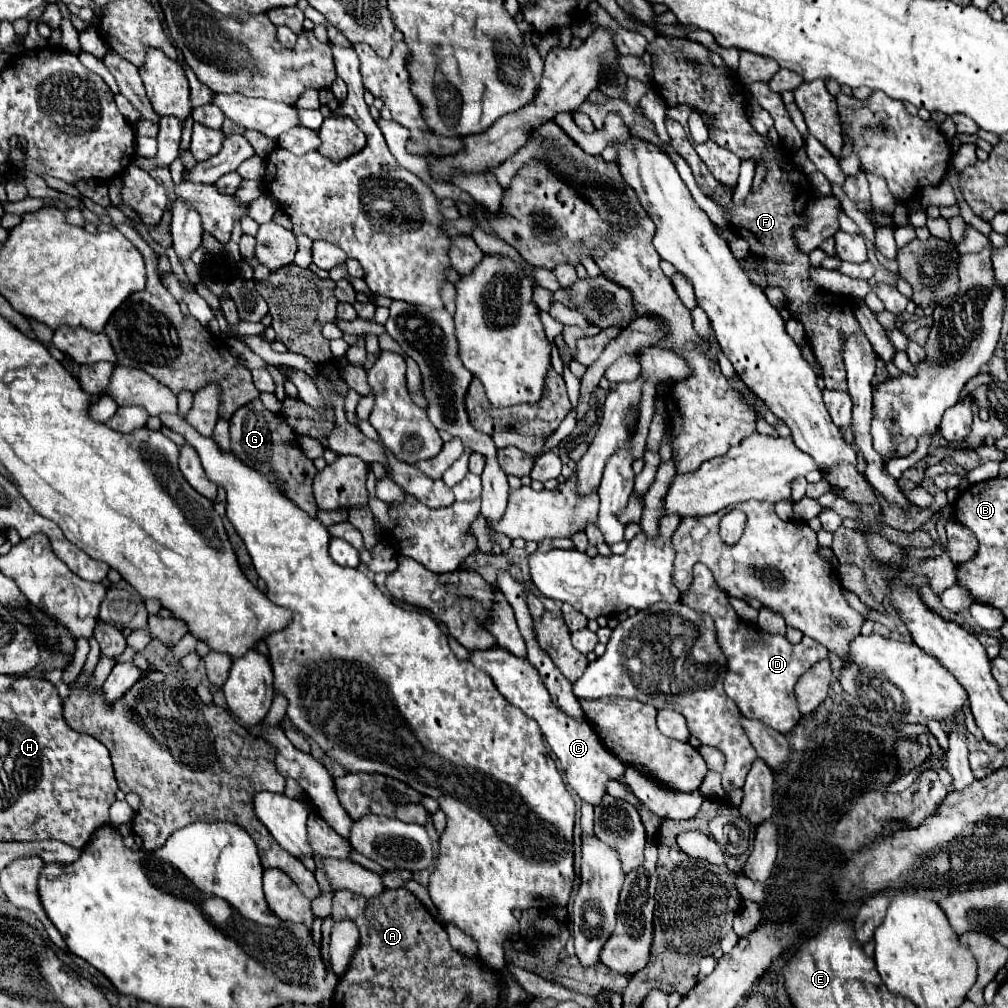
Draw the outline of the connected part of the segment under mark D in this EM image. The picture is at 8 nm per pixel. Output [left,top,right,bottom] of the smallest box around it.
[680,563,828,733]

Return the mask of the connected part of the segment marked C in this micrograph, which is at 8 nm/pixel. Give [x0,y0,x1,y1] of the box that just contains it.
[470,645,626,805]

